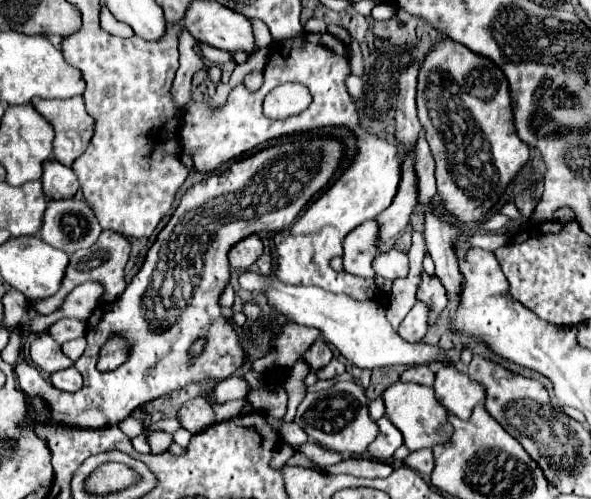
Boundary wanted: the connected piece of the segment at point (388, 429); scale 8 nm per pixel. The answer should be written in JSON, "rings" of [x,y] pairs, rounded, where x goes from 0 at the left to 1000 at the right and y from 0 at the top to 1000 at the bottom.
{"rings":[[[641,838],[638,854],[641,854],[641,870],[628,886],[624,910],[638,922],[658,922],[665,914],[665,906],[682,890],[679,866],[655,838]]]}

